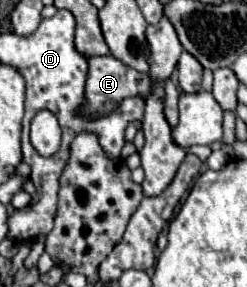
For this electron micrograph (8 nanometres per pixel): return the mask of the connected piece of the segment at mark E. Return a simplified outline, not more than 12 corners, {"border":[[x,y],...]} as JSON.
{"border":[[90,57],[86,103],[98,119],[148,95],[148,75],[116,57]]}

